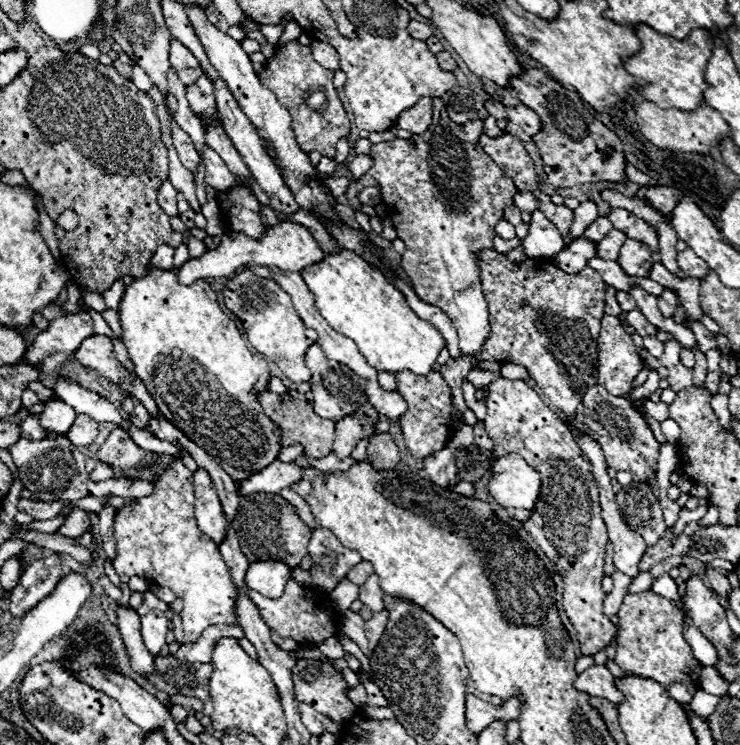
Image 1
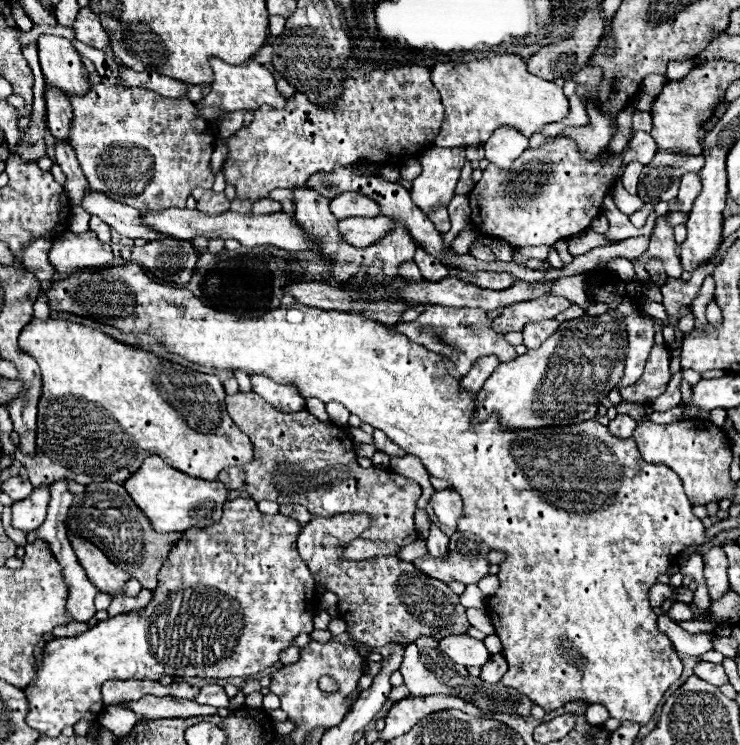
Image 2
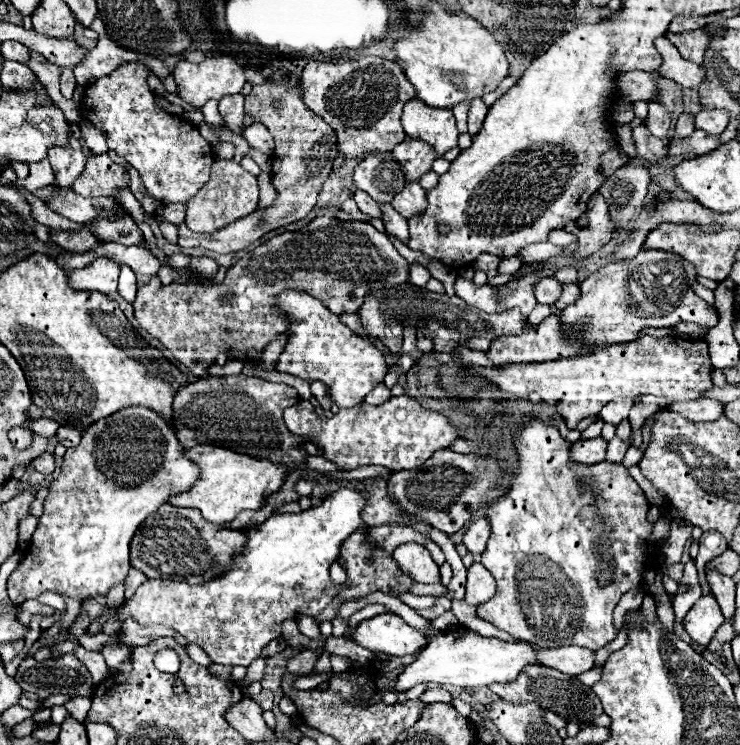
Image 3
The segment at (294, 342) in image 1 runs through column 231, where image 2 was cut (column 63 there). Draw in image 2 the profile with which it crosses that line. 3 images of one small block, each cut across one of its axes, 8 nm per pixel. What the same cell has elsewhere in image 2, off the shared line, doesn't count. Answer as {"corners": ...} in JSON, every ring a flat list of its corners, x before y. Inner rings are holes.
{"corners":[[124,262,124,264,116,264,116,266,108,266,108,268,98,268,98,270,84,270,80,272,80,276,70,276,64,280,54,282,48,290,46,290,46,298,50,304,50,310,64,310,64,312,72,312,78,316,86,316,104,324,112,324,116,328,120,328,122,332,148,332,154,334,168,352,180,354,190,362,196,364,204,364,204,366,214,366,214,368,222,368,222,370,244,370,248,374,264,374,264,376,272,376,274,380,280,382,292,382,298,386,300,394,304,398,318,398,324,404,328,402,340,402,344,404,350,414,360,416,362,422,372,424,374,428,380,428,382,432,386,432,386,436,390,440,394,440,398,446,402,446,408,454,414,454,422,460,422,464,426,466,426,470,442,480,448,480,452,490,456,490,462,500,464,500,464,516,458,524,460,530,472,532,476,534,484,544,488,544,490,550,500,550,506,554,506,560,500,562,500,572,496,574,500,580,498,590,488,598,488,614,492,618,496,636,502,640,502,654,508,660,508,672,504,674,504,678,500,680,504,686,516,688,518,692,526,694,530,700,534,700,538,706,544,706,546,710,556,710,560,706,564,706,566,702,572,700,584,700,590,704,602,704,608,708,612,718,618,720,632,720,638,724,646,724,656,706,660,704,664,692,670,688,672,682,676,682,682,674,682,660,678,658,672,642,668,640,668,636,664,632,658,630,658,616,652,612,652,606,648,602,648,590,650,586,654,586,658,582,660,574,666,574,666,570,670,566,676,564,678,554,684,552,684,548,692,546,692,544,706,544,710,538,706,534,706,528,702,526,702,522,692,514,692,504,686,498,684,490,682,490,682,480,676,476,676,472,672,472,670,468,664,468,664,464,644,464,644,460,640,460,640,452,636,448,636,442,632,438,628,440,616,440,616,436,612,436,608,432,606,426,602,426,596,420,588,420,588,422,580,422,580,424,570,424,570,426,544,426,538,430,502,430,500,428,500,420,496,420,498,416,490,416,482,422,474,422,472,414,476,408,476,394,474,392,466,392,460,386,460,380,456,380,454,376,450,376,452,370,452,360,448,360,446,356,432,352,412,340,408,340,408,336,398,334,392,330,392,326,384,326,380,322,374,320,366,320,360,314,348,314,348,312,338,312,338,310,320,310,320,308,304,308,302,304,290,304,290,306,278,306,272,312,268,312,264,318,238,318,232,316,228,312,216,312,208,306,204,306,192,292,182,290,182,288,170,288,170,286,162,286,152,282,142,268,136,262]]}

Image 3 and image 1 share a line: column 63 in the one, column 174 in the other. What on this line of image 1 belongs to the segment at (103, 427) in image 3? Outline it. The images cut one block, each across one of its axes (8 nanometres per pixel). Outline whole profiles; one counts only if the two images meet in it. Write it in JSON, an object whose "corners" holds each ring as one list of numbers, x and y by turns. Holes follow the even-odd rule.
{"corners":[[178,458,154,482,156,482,156,490,150,496,140,498,136,506,122,506,116,510,116,550,118,550,118,556,112,562,112,566,114,566,116,574,120,576,120,582,128,582,132,576,152,578,152,582,156,582,158,586,170,588,178,598,182,598,182,602,184,602,184,608,180,612,182,630,184,630,186,642,194,644,208,626,238,624,238,620,236,620,238,588,232,582,230,568,222,560,218,544,198,528,196,516,194,516,196,496,194,496,192,472]]}

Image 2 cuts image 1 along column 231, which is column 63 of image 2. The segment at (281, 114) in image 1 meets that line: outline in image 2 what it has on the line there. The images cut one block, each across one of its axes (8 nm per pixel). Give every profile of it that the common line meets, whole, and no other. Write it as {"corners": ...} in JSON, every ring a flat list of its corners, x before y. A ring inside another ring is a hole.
{"corners":[[40,34,38,54,48,84,56,84,56,88,66,92,68,96,72,96,72,92,86,92,90,88,90,72,84,68,78,50,72,46,72,40,52,34]]}

